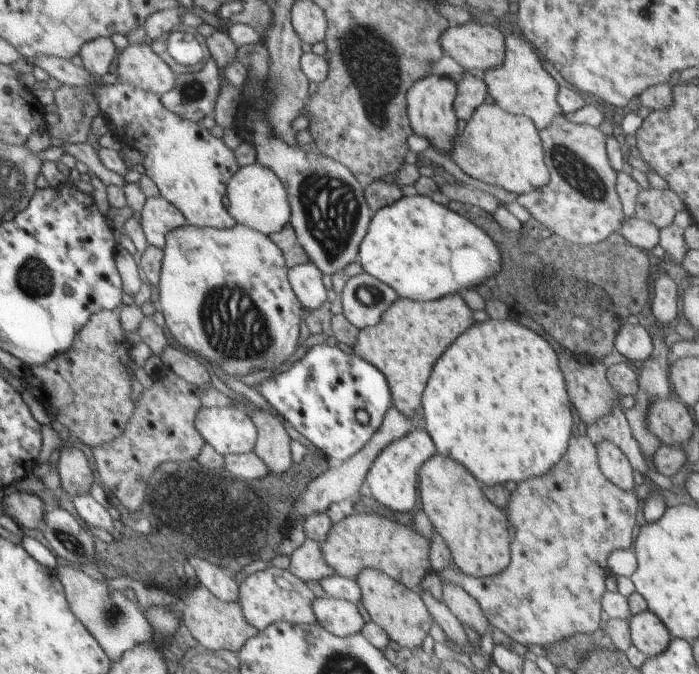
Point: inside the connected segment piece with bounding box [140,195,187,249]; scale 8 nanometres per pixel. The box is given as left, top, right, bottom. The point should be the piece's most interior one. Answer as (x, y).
(159, 216)

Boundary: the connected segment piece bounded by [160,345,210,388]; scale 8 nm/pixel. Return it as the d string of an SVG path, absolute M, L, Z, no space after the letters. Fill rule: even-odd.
M166 345L160 354L160 359L164 366L186 382L190 382L199 388L205 388L210 383L208 368L198 358L194 358L192 354L186 354L182 350L176 350L176 348Z

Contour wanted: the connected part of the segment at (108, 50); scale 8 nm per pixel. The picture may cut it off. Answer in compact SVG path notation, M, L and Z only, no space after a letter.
M98 37L88 41L82 49L80 49L80 58L83 67L95 77L103 77L112 64L116 56L116 46L112 43L110 37Z

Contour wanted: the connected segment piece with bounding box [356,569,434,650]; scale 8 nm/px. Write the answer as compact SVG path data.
M376 569L362 570L356 581L362 592L362 604L372 622L385 630L389 639L402 648L421 648L434 621L417 591L406 588L401 582L396 582L385 572Z

